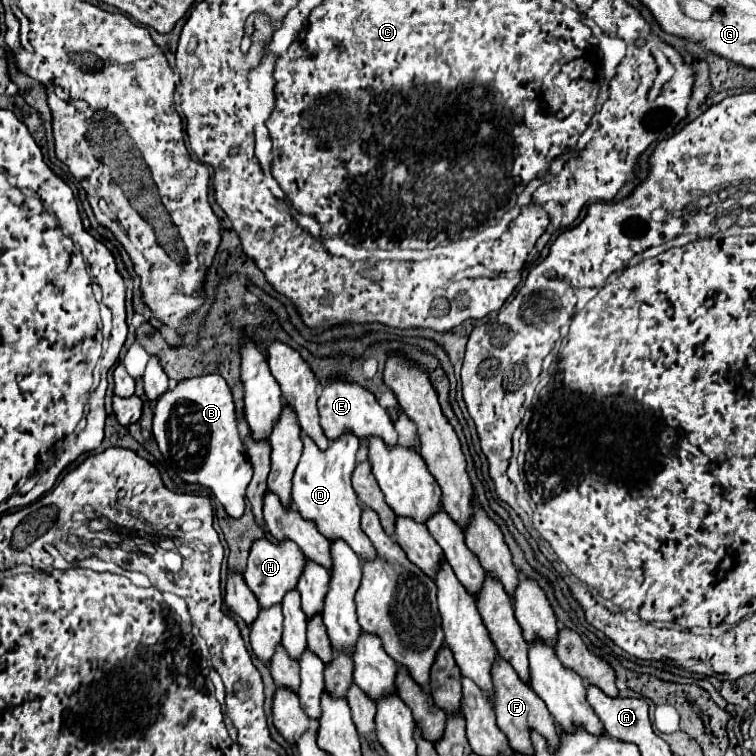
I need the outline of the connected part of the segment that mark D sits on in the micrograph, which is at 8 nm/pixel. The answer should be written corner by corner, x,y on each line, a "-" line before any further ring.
346,431
344,439
330,441
328,449
324,451
316,447
316,443
306,435
302,435
302,443
302,459
292,477
294,507
300,511
300,515
304,515
304,519
312,519
326,539
344,539
362,559
372,559
374,547
360,527
358,495
350,485
350,475
356,467
356,451
360,441
352,437
350,431

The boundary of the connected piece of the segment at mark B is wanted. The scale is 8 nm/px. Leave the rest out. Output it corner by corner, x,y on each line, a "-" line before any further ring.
208,373
208,375
178,381
174,389
168,389
164,395
160,395
160,399
156,399
154,403
152,431
164,461
170,461
168,465
174,467
184,481
208,487
230,517
240,517
244,513
246,485
252,477
252,467
250,467
250,459
244,453
242,439
238,435
236,411
234,411
230,387
218,373

